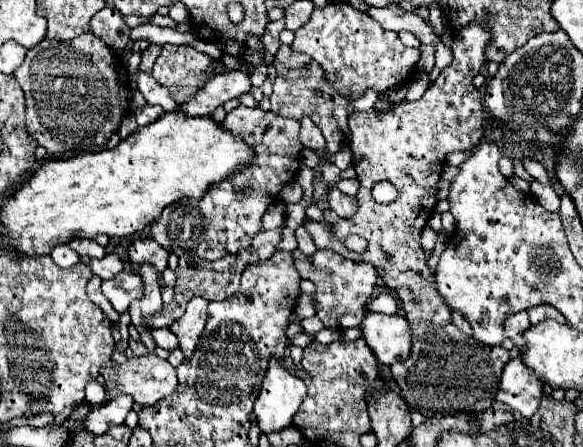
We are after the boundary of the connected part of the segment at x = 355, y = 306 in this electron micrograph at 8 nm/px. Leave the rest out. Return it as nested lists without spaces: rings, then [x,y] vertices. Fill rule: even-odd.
[[[320,249],[314,255],[304,255],[302,251],[292,251],[296,269],[302,279],[310,279],[316,285],[316,315],[324,323],[324,327],[330,329],[346,329],[346,327],[358,327],[362,319],[366,317],[366,303],[372,299],[372,291],[376,287],[376,269],[366,261],[348,261],[342,255]]]

